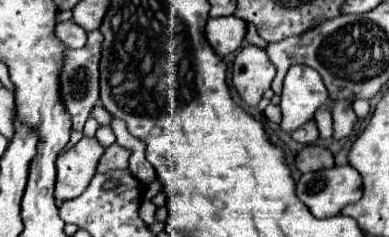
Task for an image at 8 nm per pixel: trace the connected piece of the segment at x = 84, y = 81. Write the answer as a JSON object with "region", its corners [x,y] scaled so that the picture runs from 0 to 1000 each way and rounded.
{"region":[[[252,127],[226,143],[226,177],[206,211],[170,211],[165,219],[165,270],[154,287],[154,422],[180,481],[180,515],[190,549],[211,549],[216,515],[231,498],[237,456],[257,422],[257,380],[252,380],[252,253],[257,253],[257,186],[262,186],[262,143]]]}

